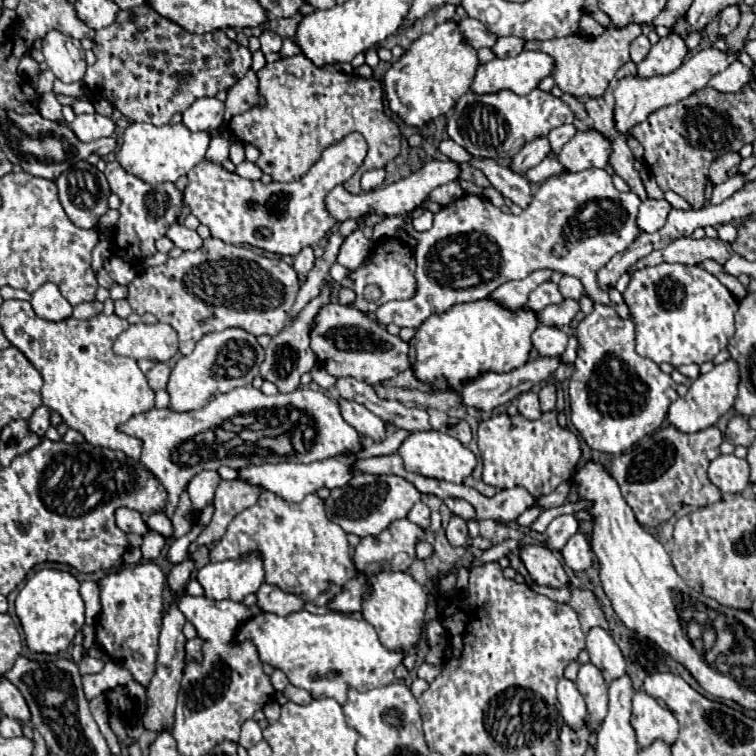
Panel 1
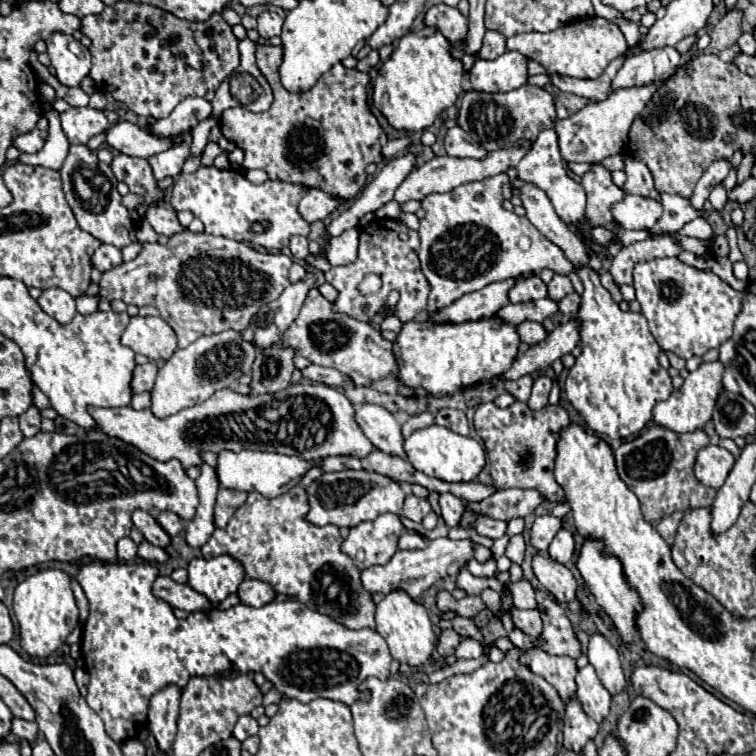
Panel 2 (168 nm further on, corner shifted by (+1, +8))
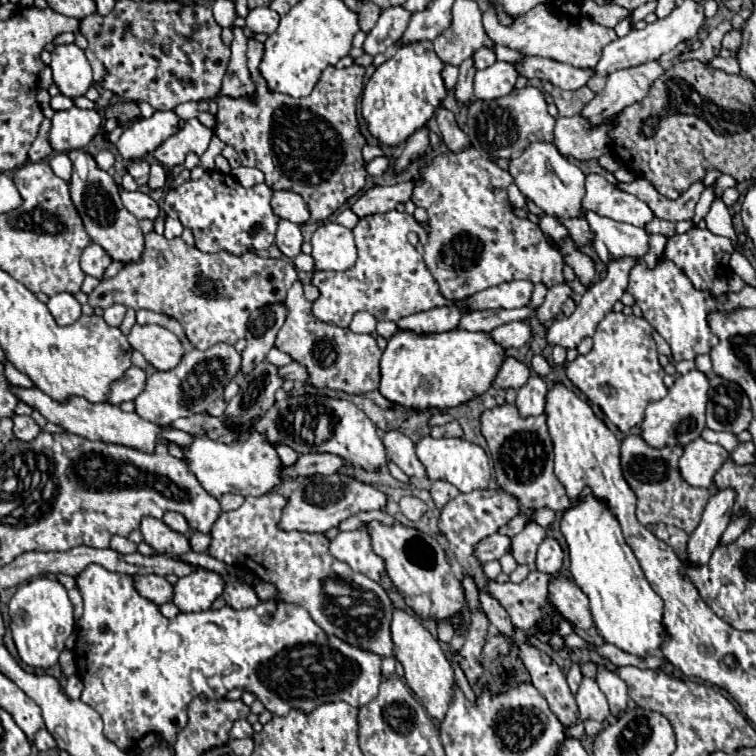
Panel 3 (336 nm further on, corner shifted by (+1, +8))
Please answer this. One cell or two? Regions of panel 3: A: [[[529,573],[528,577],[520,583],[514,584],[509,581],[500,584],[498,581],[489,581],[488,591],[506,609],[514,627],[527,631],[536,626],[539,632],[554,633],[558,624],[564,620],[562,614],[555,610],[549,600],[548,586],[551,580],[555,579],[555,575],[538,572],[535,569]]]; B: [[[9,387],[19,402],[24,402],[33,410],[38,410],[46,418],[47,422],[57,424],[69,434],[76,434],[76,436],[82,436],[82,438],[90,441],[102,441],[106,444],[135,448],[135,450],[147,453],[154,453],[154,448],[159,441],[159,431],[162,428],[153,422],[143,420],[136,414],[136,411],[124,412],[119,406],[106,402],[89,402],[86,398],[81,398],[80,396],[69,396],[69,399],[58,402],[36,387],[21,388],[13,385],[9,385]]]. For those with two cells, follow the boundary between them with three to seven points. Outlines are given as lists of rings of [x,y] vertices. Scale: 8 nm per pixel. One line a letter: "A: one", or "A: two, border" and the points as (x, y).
A: one
B: one

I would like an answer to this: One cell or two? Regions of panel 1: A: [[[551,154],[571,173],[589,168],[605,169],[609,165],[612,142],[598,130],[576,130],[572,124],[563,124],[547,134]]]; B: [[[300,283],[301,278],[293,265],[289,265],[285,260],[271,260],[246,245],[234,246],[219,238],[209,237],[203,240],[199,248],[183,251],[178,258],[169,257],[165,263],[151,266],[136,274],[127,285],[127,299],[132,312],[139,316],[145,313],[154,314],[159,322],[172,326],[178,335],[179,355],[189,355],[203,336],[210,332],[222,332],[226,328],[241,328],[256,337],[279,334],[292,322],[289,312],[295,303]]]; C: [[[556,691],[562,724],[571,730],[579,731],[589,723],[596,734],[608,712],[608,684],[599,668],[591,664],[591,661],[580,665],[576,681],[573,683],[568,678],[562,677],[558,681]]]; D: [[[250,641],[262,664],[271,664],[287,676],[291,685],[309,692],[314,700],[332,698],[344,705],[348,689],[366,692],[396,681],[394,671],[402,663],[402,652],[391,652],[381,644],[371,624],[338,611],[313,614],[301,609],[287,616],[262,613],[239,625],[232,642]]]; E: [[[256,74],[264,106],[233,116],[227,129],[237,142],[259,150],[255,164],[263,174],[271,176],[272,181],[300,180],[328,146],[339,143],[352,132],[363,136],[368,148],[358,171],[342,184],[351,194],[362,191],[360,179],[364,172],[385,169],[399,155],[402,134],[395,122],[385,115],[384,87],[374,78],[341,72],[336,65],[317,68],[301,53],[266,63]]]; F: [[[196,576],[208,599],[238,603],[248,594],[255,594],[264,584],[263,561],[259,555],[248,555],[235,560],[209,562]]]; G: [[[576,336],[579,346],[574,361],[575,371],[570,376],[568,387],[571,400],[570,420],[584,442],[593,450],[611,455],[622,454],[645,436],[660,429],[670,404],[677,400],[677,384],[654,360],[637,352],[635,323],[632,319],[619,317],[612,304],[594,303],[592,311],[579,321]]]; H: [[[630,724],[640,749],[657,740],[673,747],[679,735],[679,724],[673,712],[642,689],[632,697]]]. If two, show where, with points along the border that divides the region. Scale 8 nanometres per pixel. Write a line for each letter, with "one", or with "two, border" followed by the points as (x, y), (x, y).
A: two, border (577, 130), (562, 146), (558, 156)
B: one
C: two, border (575, 683), (584, 700), (588, 722)
D: one
E: one
F: one
G: one
H: one

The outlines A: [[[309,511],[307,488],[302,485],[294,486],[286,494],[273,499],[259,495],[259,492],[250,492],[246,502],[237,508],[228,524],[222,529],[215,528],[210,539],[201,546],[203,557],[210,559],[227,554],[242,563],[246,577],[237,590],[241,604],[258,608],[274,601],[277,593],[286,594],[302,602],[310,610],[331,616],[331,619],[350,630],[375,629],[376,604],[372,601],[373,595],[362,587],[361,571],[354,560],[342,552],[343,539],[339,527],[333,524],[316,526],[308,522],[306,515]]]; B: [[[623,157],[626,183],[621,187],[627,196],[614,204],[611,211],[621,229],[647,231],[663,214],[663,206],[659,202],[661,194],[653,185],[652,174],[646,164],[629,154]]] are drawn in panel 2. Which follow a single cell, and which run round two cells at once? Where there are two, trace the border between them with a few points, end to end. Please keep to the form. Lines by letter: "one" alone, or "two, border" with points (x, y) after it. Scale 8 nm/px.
A: two, border (246, 577), (254, 577), (269, 583), (276, 593)
B: two, border (627, 195), (634, 193), (645, 197), (652, 197), (658, 201)

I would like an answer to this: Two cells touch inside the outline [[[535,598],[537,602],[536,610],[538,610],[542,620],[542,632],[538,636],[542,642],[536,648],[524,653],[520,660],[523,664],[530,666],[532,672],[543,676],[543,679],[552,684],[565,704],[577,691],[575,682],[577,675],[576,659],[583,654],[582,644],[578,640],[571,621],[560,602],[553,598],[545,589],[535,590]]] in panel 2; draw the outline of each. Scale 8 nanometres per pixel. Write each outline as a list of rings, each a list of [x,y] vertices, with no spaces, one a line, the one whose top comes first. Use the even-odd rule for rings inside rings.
[[[535,590],[535,598],[537,602],[536,610],[540,614],[542,620],[542,632],[538,638],[542,640],[537,648],[544,650],[551,655],[568,656],[578,659],[582,653],[582,644],[578,640],[574,628],[572,628],[571,621],[567,616],[565,609],[560,605],[549,592],[542,590]]]
[[[539,648],[524,653],[521,662],[530,666],[530,670],[543,676],[558,691],[564,704],[577,691],[575,677],[577,675],[576,659],[568,656],[548,654]]]

